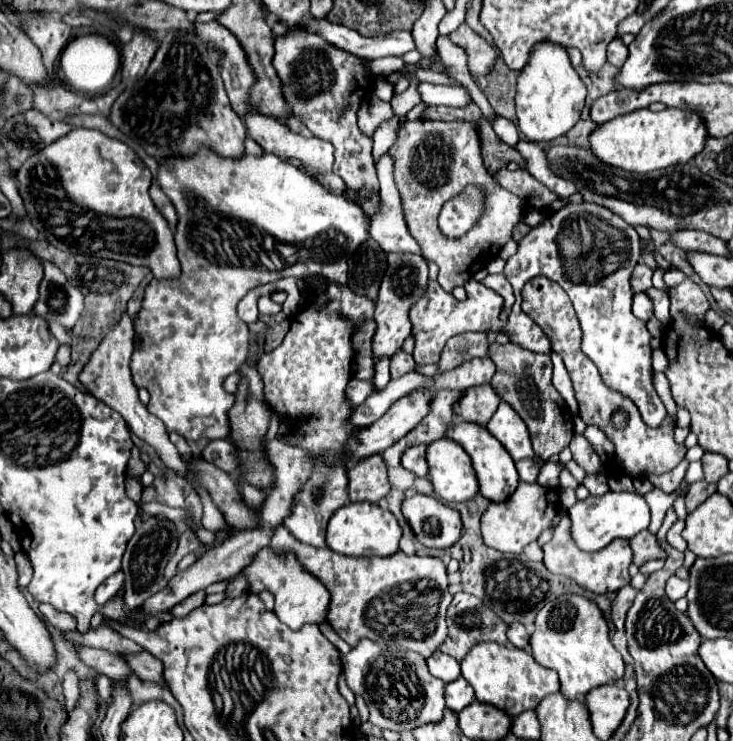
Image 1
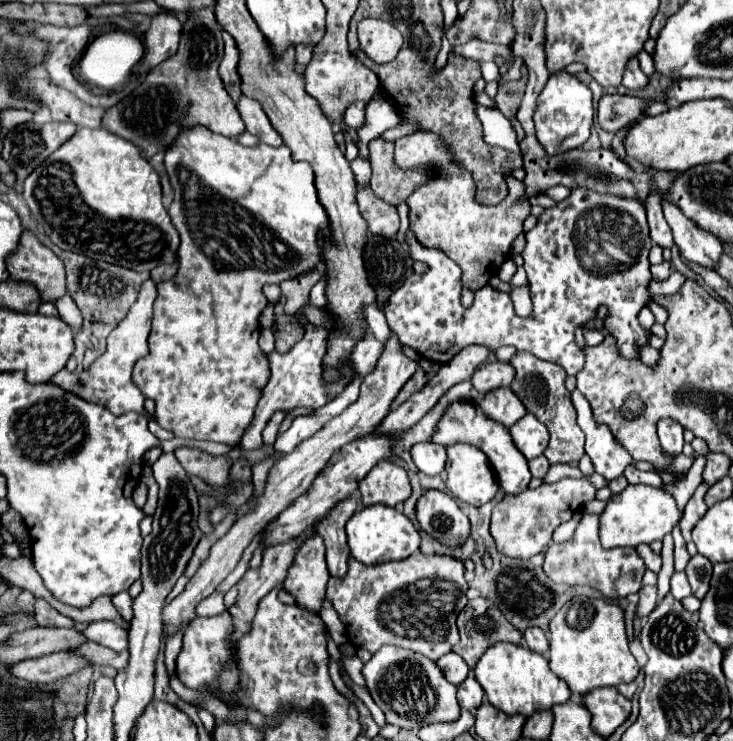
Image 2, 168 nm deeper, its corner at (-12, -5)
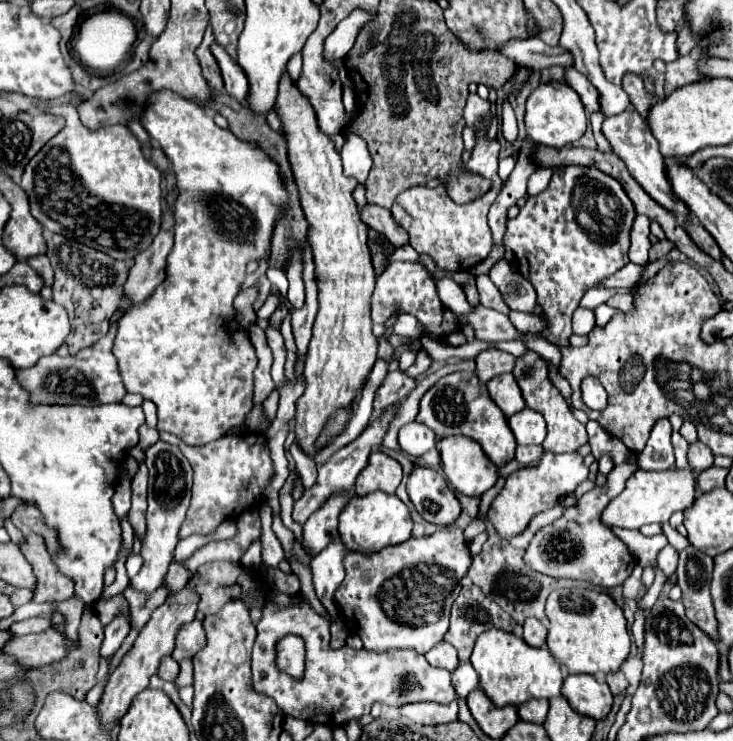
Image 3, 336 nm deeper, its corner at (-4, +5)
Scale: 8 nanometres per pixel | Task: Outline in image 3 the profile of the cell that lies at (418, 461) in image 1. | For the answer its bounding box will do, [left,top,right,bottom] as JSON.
[398,422,436,458]

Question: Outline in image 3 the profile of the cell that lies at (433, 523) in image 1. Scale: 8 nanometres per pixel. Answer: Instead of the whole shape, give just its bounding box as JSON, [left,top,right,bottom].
[406,466,460,526]

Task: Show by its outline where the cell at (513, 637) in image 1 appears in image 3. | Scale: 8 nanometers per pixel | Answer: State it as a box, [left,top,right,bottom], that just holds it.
[524,618,548,648]

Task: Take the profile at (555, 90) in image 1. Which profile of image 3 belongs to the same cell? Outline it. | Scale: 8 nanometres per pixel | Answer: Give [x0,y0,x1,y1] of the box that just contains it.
[524,82,588,148]

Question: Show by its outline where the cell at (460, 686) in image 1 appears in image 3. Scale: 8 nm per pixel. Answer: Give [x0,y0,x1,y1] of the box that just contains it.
[452,662,478,696]

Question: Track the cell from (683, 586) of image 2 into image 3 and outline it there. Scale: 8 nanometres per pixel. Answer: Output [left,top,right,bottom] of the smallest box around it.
[656,544,678,576]

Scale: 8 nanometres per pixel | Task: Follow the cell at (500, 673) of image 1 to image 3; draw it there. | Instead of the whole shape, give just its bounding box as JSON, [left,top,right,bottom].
[472,630,562,706]

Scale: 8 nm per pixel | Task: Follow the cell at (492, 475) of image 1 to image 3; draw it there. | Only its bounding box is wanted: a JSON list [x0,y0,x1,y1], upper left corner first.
[416,372,516,466]

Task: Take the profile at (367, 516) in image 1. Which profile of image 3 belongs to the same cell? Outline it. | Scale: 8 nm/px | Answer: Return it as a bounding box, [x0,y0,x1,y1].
[340,492,412,554]

